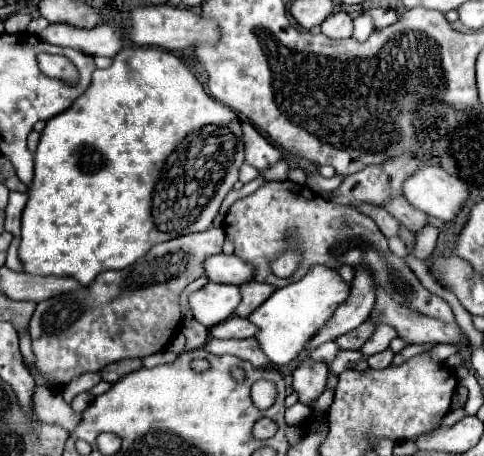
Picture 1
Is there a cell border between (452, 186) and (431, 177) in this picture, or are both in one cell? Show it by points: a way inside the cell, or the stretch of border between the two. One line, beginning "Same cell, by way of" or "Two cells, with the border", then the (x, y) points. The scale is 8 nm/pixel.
Same cell, by way of (442, 185)

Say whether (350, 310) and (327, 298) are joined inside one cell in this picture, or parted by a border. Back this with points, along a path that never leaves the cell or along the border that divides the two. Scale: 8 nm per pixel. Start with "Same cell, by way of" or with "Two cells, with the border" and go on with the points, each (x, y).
Two cells, with the border (306, 350), (306, 346), (315, 338), (315, 335), (331, 320), (331, 317), (333, 317), (335, 311), (350, 297), (352, 291), (352, 283)

